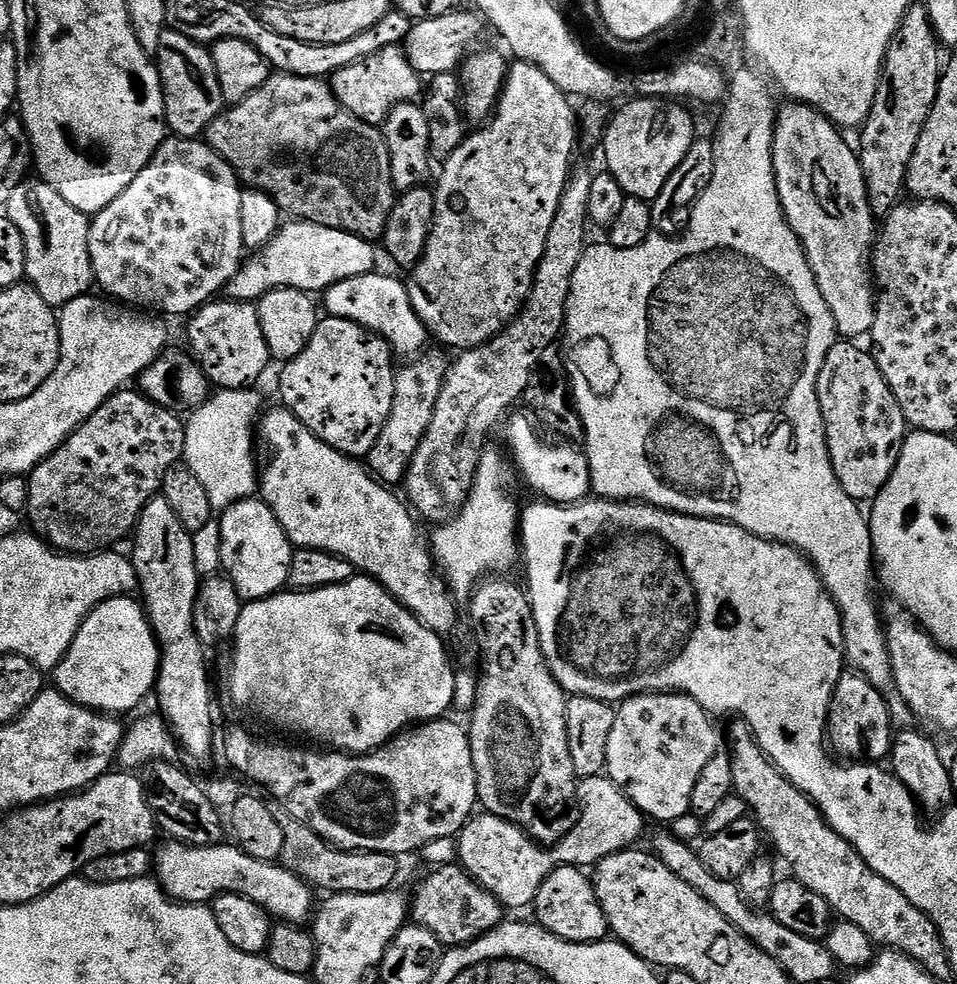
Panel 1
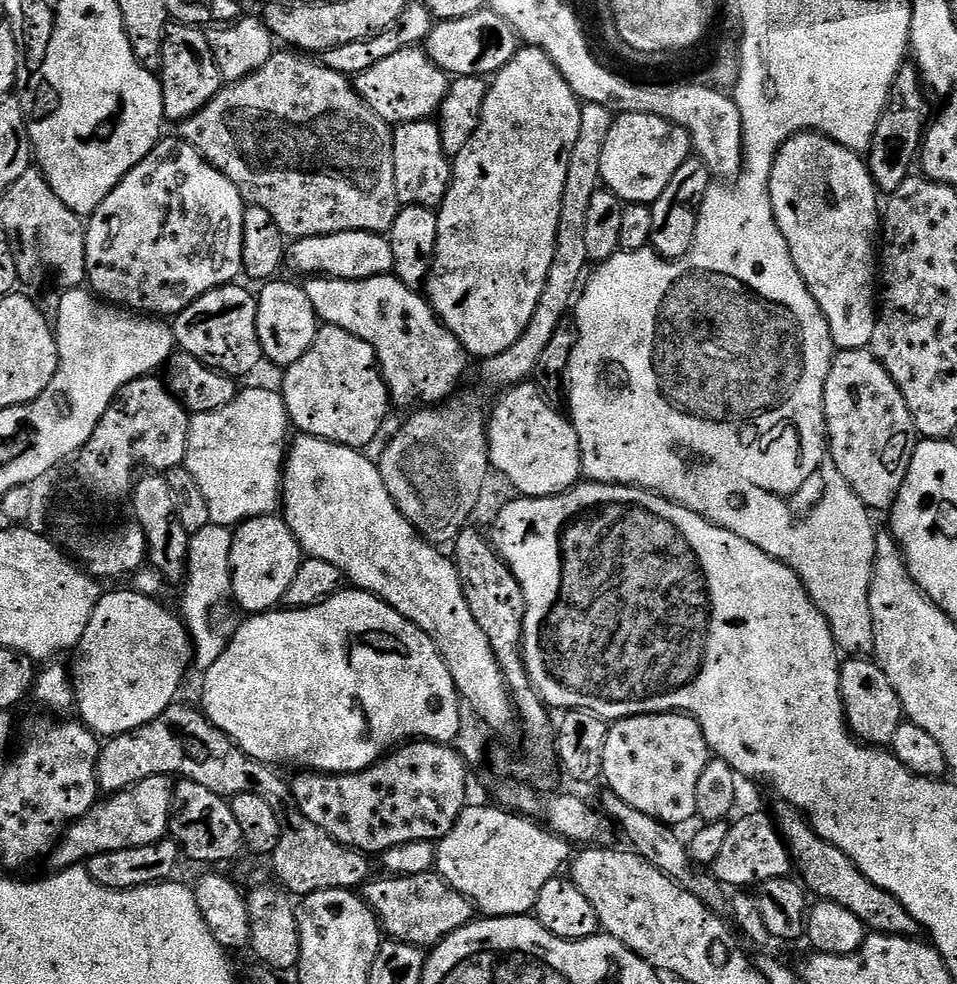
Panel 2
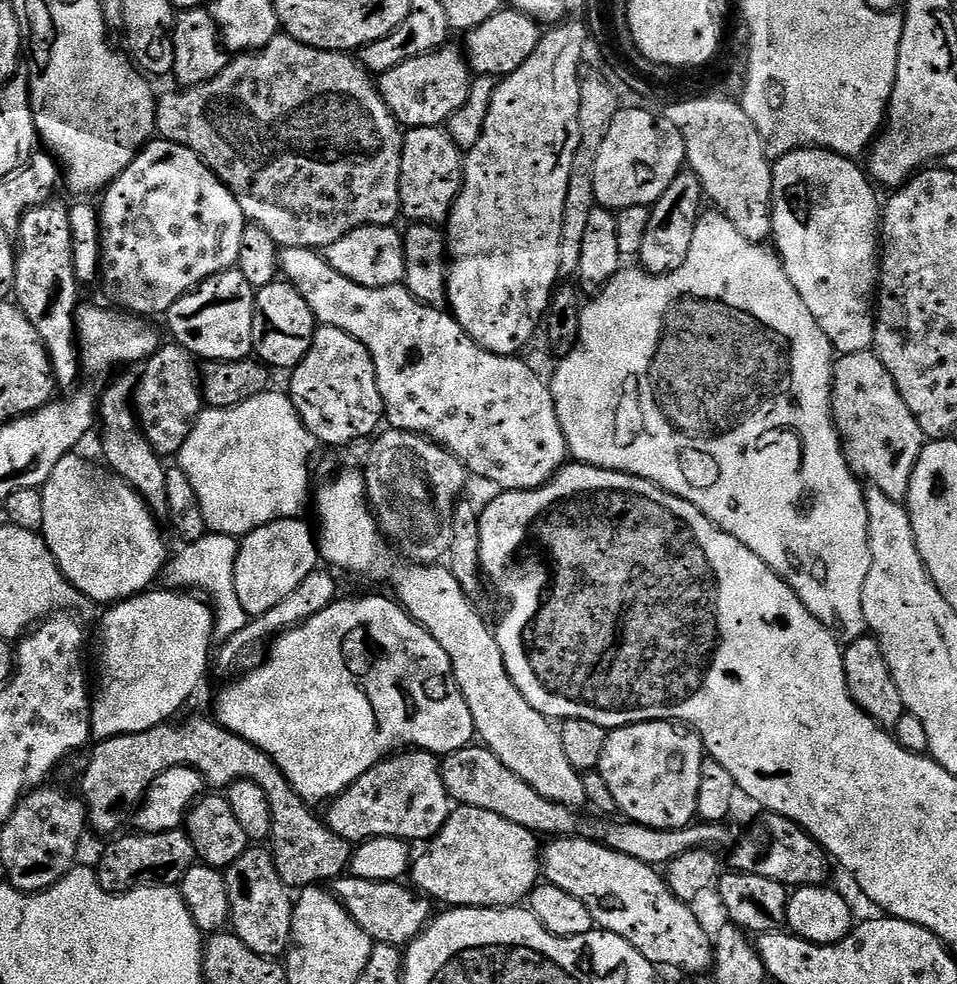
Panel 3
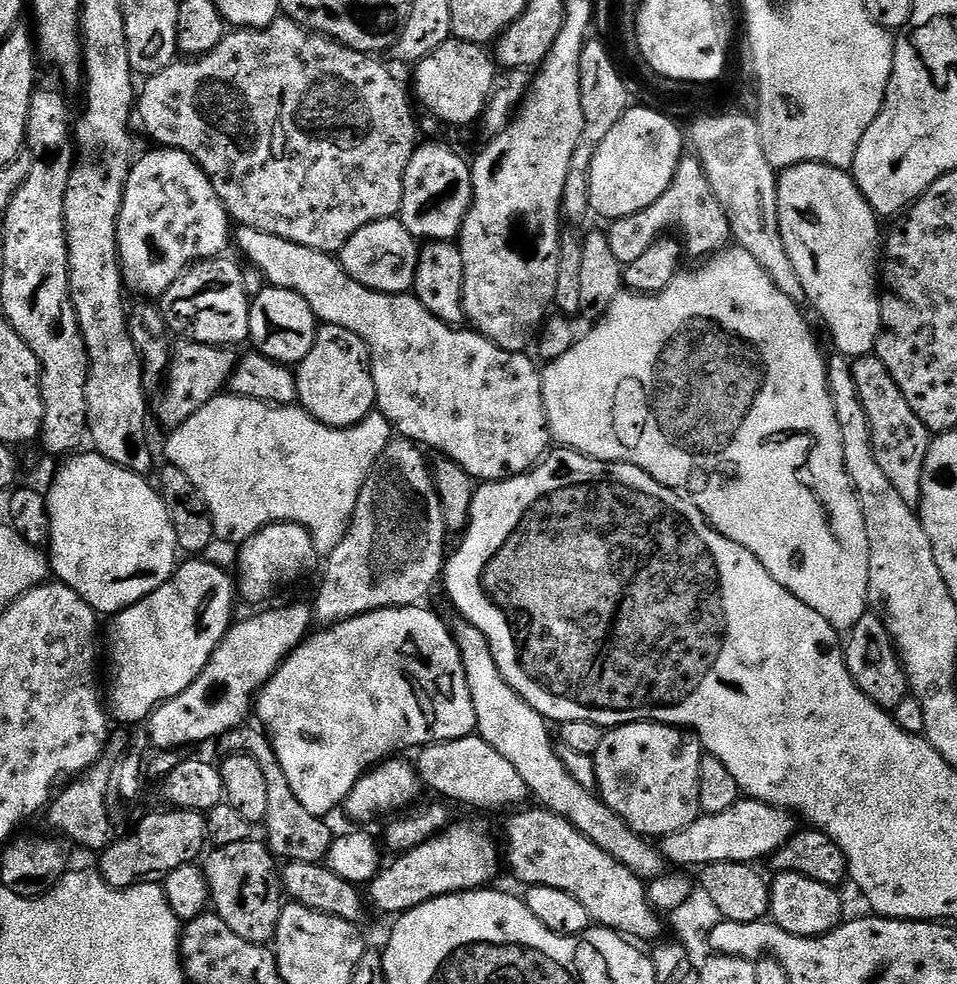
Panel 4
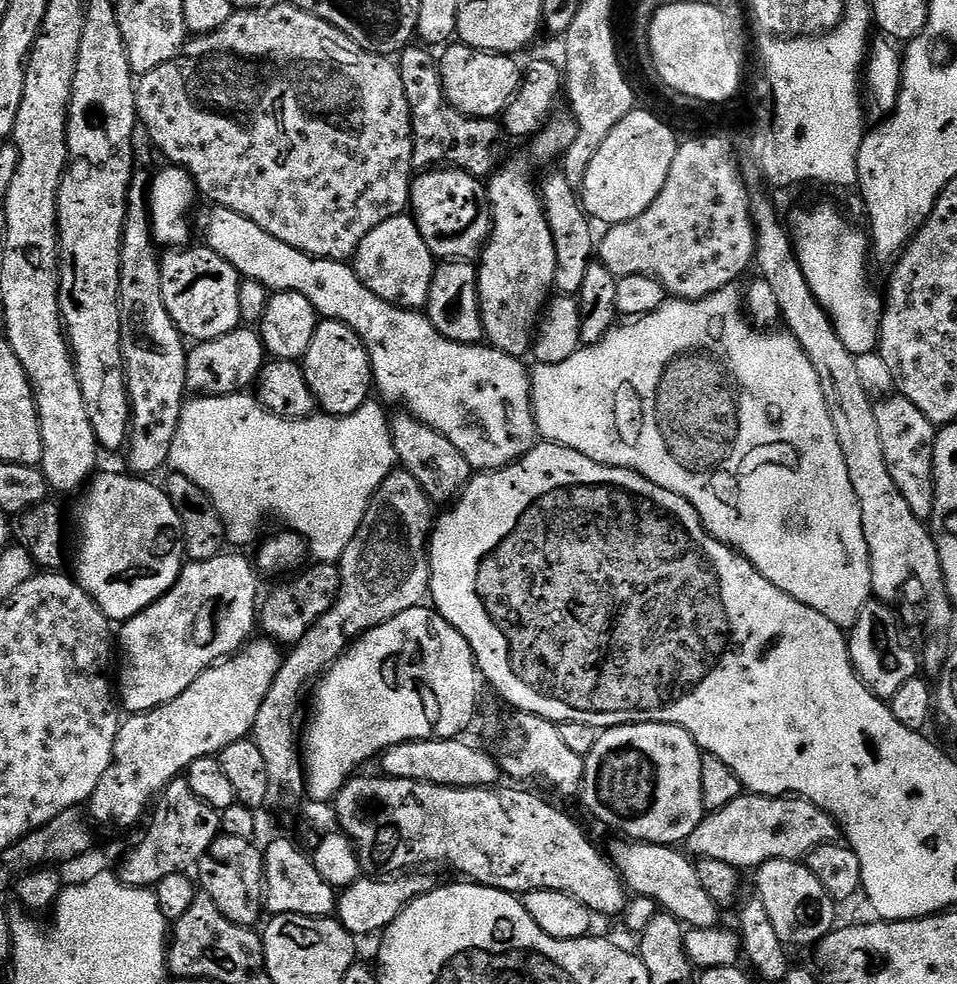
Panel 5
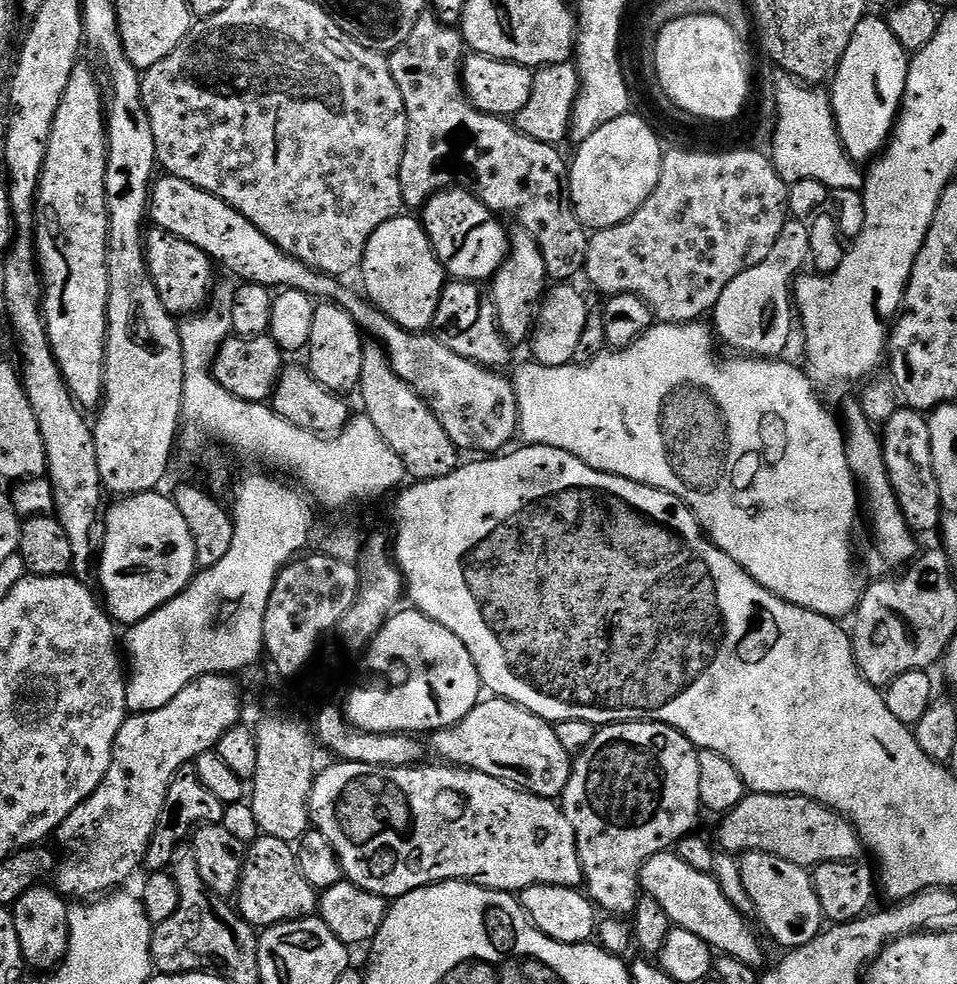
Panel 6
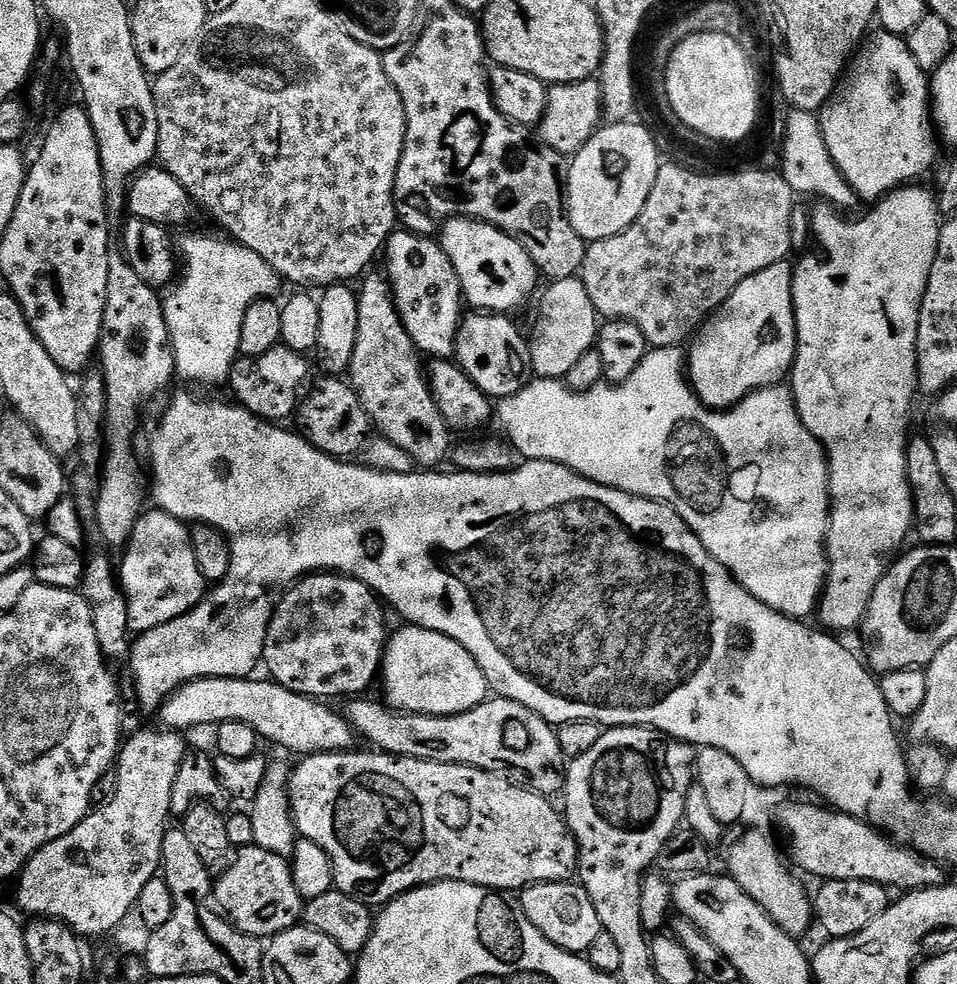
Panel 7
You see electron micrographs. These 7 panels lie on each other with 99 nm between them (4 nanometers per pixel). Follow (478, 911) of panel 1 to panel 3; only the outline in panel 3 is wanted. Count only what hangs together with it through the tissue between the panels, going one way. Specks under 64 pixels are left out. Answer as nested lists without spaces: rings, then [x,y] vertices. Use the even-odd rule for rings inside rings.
[[[345,874],[331,881],[330,888],[350,918],[354,918],[354,922],[358,922],[358,926],[362,926],[362,930],[366,930],[370,939],[378,944],[403,949],[428,927],[434,916],[433,901],[404,882],[374,882]]]

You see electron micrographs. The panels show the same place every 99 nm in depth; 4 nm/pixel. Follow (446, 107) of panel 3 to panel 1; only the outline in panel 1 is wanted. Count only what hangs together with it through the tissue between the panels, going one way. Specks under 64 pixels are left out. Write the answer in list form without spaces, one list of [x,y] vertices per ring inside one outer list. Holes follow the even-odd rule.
[[[386,46],[386,50],[378,50],[378,54],[370,54],[370,58],[342,66],[342,70],[332,73],[330,83],[334,98],[338,98],[343,108],[350,110],[354,118],[377,126],[383,125],[396,104],[413,103],[422,92],[422,77],[410,66],[400,46]]]

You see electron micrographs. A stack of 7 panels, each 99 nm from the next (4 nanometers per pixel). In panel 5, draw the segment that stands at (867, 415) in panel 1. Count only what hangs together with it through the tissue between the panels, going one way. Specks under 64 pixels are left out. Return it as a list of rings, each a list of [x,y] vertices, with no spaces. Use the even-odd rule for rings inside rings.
[[[891,394],[885,400],[875,401],[874,418],[878,418],[878,434],[882,437],[882,454],[886,454],[886,470],[894,478],[894,486],[906,498],[907,505],[919,520],[931,521],[934,510],[934,446],[936,445],[937,425],[932,424],[910,402],[899,394]]]

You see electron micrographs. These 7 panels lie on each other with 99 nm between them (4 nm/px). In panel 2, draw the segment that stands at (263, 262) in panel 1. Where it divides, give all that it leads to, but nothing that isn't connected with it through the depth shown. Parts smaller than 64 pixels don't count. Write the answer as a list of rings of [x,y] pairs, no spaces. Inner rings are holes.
[[[339,232],[292,240],[290,264],[300,272],[308,272],[304,274],[333,276],[339,280],[365,280],[392,272],[394,250],[390,250],[387,235],[379,232]]]

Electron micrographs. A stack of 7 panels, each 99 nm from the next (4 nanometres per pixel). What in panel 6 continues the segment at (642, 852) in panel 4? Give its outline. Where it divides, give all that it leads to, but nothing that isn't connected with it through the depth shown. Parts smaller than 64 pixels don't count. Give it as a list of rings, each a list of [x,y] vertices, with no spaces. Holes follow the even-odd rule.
[[[675,851],[659,852],[650,857],[640,871],[640,887],[649,900],[656,900],[666,910],[677,928],[698,934],[717,953],[735,956],[736,959],[753,966],[760,966],[764,960],[764,948],[756,932],[747,924],[746,916],[730,904],[715,877],[706,872],[694,870]]]

